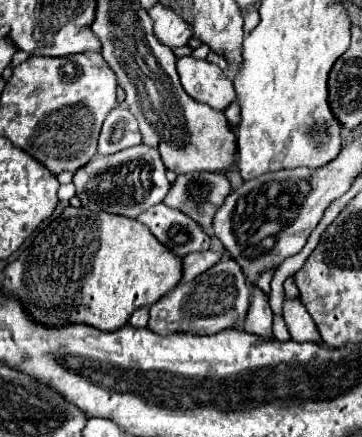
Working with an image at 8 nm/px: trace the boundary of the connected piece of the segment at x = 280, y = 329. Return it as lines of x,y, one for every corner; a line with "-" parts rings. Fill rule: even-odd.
275,314
275,318
273,318
273,336
277,340
291,340
291,336
287,332
287,326
285,326
285,322
279,314

